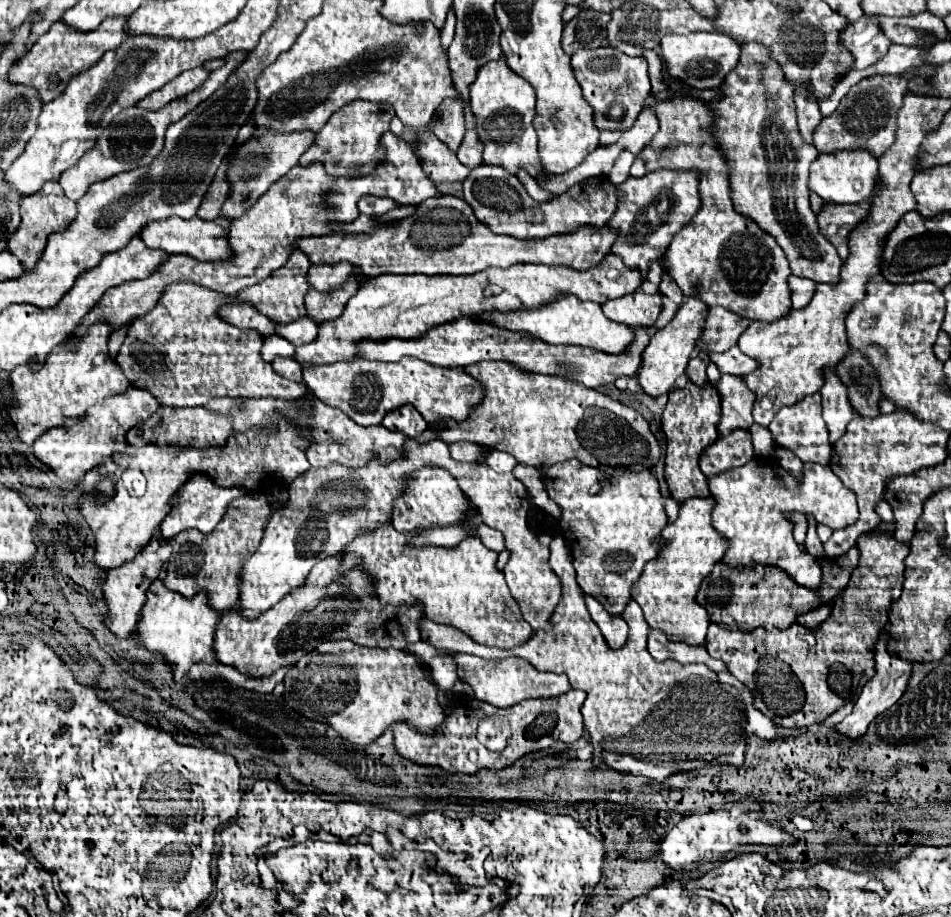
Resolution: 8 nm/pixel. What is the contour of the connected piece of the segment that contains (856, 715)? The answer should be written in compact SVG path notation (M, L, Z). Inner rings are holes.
M882 634L882 638L878 640L878 646L876 646L876 674L866 682L866 686L862 688L862 694L860 698L856 700L852 712L838 724L834 724L834 730L850 740L858 740L866 734L870 722L880 716L884 710L888 710L890 706L894 706L902 694L904 694L904 686L908 686L908 674L912 670L912 664L908 664L906 660L900 660L892 654L888 654L886 650L886 642L888 642L888 636Z

